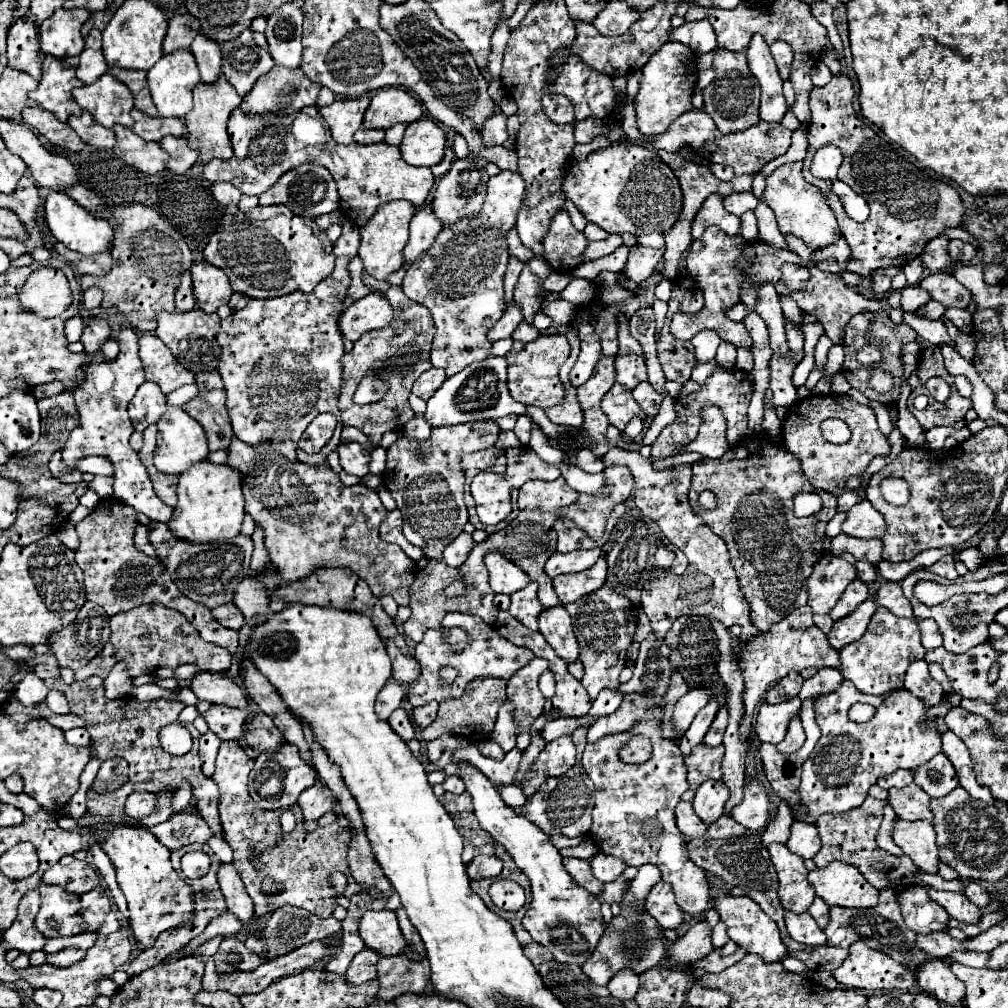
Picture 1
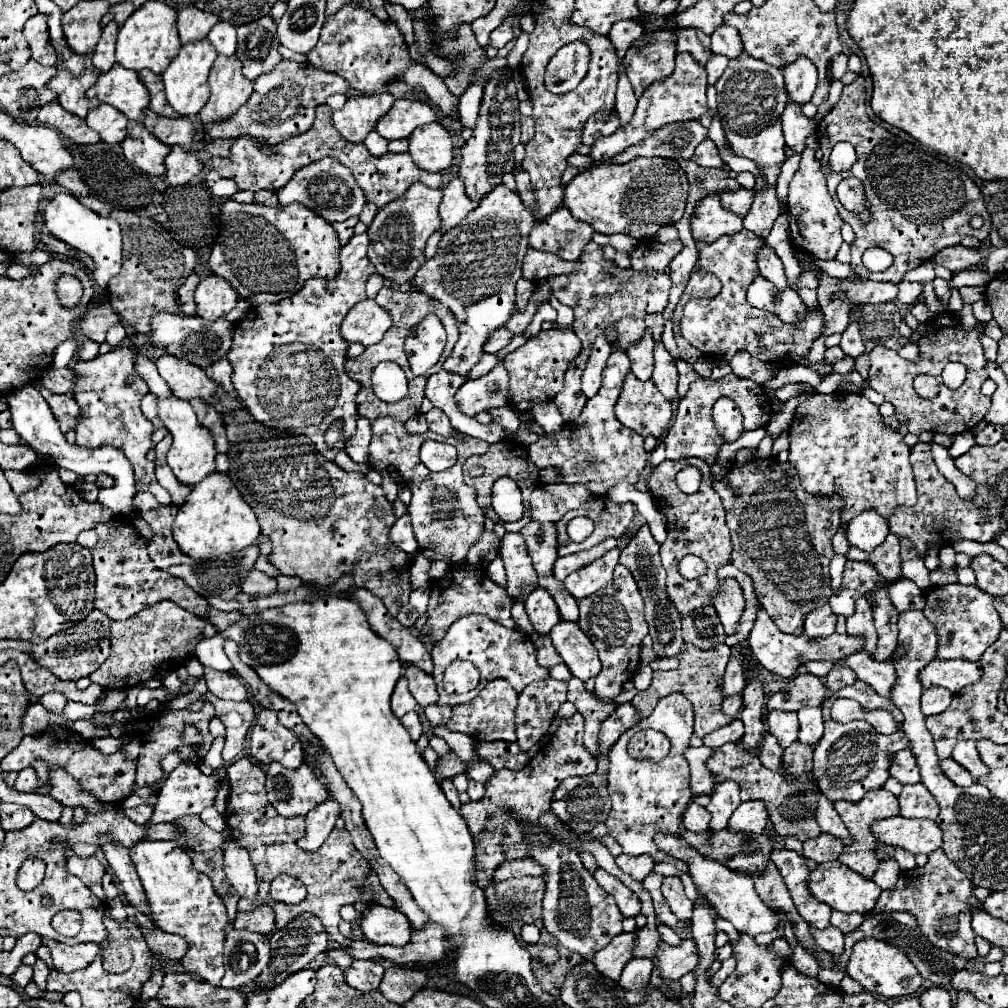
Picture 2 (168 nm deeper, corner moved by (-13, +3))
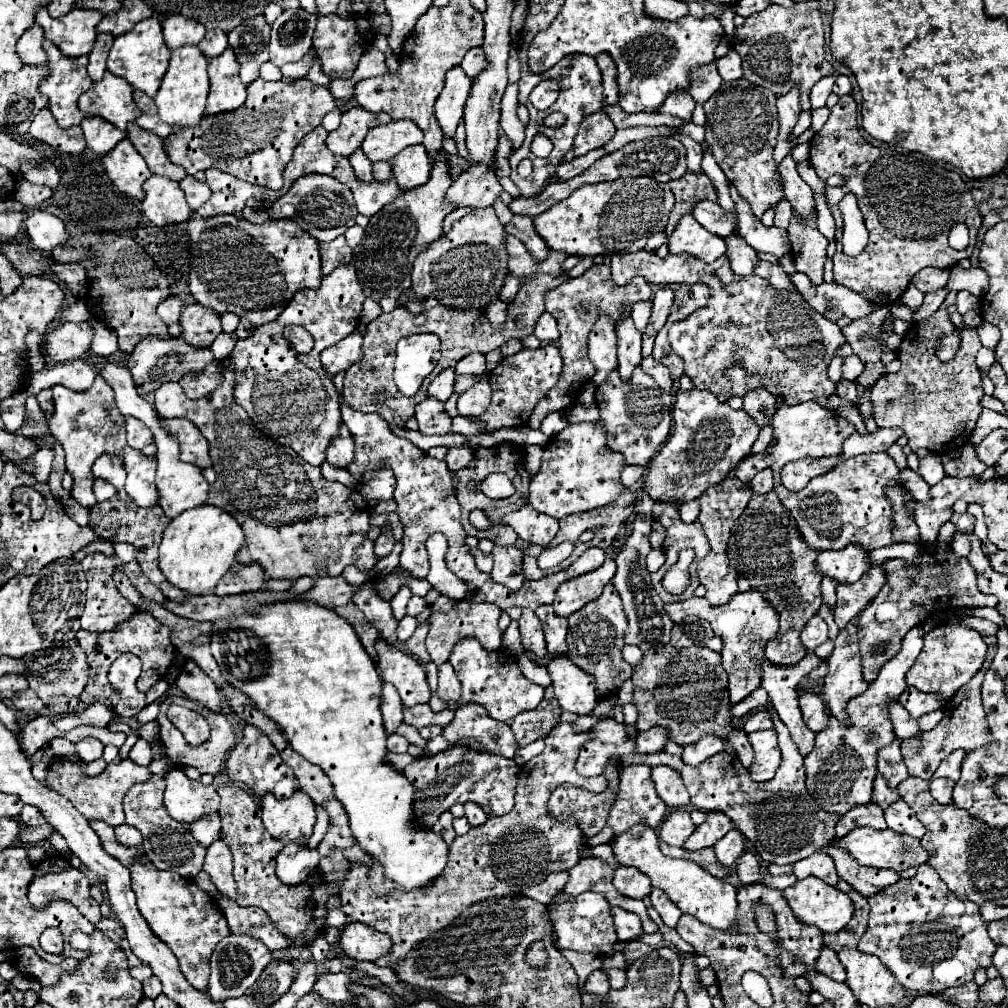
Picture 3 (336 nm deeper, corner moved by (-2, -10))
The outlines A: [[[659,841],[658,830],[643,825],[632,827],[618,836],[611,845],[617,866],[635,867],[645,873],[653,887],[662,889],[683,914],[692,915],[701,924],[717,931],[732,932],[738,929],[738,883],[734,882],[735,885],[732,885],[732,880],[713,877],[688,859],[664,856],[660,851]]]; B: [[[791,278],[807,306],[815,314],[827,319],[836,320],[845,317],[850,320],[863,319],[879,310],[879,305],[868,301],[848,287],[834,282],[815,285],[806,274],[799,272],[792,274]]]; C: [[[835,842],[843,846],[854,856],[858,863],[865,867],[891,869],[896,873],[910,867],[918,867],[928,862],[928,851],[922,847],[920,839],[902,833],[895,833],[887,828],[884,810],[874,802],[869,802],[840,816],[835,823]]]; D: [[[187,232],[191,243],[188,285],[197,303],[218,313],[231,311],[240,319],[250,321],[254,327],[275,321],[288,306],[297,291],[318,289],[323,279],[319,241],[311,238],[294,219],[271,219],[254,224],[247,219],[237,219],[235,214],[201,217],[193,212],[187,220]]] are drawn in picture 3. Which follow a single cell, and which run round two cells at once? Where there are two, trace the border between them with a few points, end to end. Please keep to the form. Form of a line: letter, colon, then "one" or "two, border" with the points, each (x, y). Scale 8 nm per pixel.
A: one
B: one
C: two, border (887, 828), (857, 827), (840, 838), (835, 838)
D: one

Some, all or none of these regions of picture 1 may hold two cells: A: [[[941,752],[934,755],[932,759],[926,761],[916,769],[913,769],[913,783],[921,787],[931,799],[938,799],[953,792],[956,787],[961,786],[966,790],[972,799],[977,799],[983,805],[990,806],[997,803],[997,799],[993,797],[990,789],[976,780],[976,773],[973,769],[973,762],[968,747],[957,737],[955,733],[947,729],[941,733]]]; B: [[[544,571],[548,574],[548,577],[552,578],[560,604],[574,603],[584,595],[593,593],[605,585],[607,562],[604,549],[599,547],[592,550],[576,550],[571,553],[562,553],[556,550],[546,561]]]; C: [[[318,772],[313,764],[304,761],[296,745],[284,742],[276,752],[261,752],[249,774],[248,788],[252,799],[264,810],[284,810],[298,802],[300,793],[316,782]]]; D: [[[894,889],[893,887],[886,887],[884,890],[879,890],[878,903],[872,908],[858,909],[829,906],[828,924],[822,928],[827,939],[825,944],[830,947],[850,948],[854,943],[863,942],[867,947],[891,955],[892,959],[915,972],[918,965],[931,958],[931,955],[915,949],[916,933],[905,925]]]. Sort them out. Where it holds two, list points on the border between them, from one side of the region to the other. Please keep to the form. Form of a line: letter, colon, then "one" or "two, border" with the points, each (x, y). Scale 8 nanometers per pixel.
A: two, border (940, 752), (951, 762), (959, 785)
B: two, border (603, 555), (584, 570), (558, 574), (552, 578)
C: one
D: one

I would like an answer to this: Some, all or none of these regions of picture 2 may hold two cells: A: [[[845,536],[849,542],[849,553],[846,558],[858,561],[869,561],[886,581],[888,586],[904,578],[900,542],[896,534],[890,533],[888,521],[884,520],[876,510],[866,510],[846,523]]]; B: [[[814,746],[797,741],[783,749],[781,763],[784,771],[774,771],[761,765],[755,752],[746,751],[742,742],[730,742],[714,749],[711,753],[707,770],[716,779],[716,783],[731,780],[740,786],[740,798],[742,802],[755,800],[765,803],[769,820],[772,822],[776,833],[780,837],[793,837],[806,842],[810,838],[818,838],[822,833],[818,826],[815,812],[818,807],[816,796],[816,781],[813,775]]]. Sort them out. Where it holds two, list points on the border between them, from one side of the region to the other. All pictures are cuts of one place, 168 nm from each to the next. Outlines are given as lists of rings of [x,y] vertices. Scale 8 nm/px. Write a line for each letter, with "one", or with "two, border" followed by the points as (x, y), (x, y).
A: two, border (889, 532), (874, 550), (868, 552), (859, 550), (854, 546), (850, 547)
B: one

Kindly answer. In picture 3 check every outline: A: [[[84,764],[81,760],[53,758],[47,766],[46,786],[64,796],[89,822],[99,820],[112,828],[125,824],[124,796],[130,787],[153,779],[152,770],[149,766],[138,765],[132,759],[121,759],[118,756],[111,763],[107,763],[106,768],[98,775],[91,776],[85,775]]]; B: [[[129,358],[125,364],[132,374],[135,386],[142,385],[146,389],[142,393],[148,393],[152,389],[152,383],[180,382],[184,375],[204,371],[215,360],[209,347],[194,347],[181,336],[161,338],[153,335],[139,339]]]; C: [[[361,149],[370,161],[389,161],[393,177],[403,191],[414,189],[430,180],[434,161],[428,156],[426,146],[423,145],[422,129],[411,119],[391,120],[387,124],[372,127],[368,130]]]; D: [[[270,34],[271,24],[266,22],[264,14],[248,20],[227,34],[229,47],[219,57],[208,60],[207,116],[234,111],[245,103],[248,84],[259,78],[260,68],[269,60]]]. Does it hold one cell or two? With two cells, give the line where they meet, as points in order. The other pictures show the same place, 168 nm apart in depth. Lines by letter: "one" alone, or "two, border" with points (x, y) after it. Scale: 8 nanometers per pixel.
A: one
B: one
C: two, border (422, 144), (416, 143), (407, 146), (389, 162)
D: two, border (229, 45), (238, 64), (239, 78), (246, 86)

